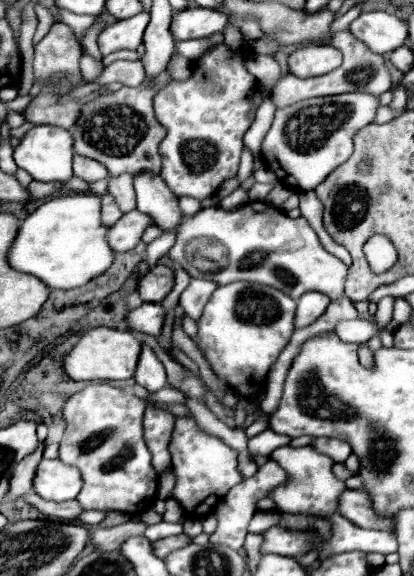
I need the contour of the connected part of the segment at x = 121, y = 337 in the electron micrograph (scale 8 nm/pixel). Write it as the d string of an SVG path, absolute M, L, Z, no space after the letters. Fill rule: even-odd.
M114 328L86 330L74 348L64 356L64 370L72 380L130 380L136 370L140 340L132 332Z

